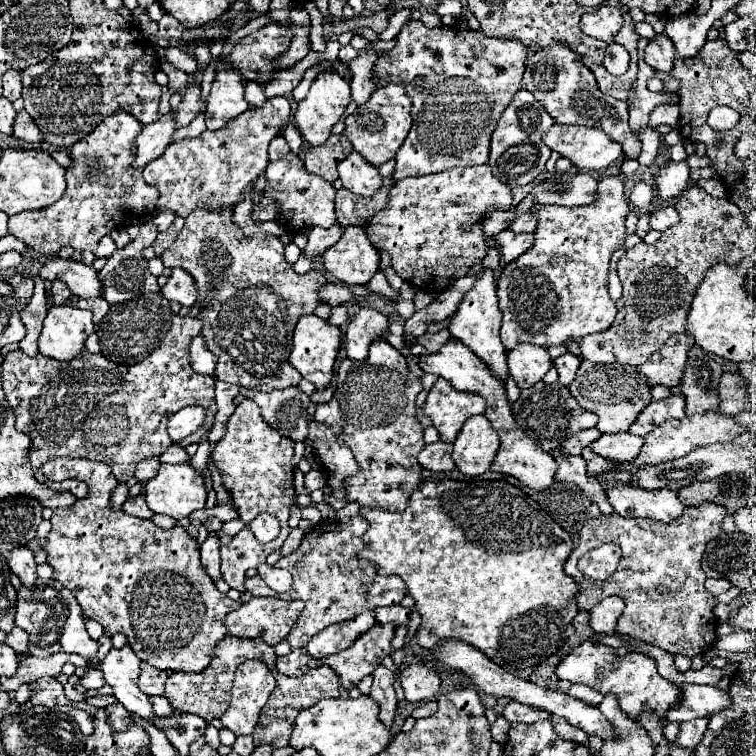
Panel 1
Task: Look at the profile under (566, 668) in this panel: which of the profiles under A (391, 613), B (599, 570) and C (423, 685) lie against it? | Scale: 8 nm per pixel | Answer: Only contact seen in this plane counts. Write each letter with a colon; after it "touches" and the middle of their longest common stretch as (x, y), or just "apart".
A: apart
B: apart
C: apart

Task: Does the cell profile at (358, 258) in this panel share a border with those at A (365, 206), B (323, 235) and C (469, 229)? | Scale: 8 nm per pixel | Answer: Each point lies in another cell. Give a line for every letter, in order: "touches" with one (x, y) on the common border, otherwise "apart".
A: touches (355, 225)
B: touches (333, 243)
C: touches (370, 240)

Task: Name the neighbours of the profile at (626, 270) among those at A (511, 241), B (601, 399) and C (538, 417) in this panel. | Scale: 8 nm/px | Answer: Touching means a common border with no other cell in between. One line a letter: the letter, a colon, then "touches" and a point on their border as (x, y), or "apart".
A: apart
B: touches (605, 363)
C: apart

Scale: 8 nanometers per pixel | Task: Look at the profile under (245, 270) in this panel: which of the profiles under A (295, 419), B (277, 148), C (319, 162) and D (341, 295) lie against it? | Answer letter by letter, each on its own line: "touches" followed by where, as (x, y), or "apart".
A: touches (278, 388)
B: apart
C: apart
D: touches (317, 292)

